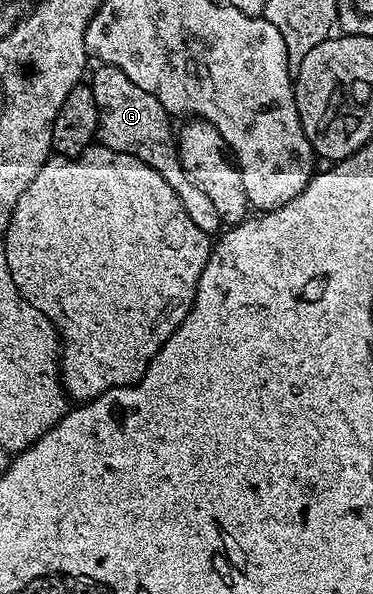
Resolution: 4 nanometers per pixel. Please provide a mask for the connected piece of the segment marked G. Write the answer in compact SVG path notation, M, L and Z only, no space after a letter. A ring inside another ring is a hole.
M100 65L97 68L92 79L90 75L90 86L94 93L94 105L98 105L99 142L118 153L138 157L138 161L162 173L162 181L166 181L166 185L170 185L170 189L178 193L190 221L194 221L194 225L198 225L202 233L210 237L215 236L222 227L218 208L210 202L209 195L202 193L202 189L194 185L190 173L186 173L186 169L182 167L180 154L176 148L178 135L174 127L172 131L173 120L168 110L160 104L158 97L146 93L146 89L138 89L138 85L134 85L134 81L130 81L130 77L122 73L122 69L107 65Z

